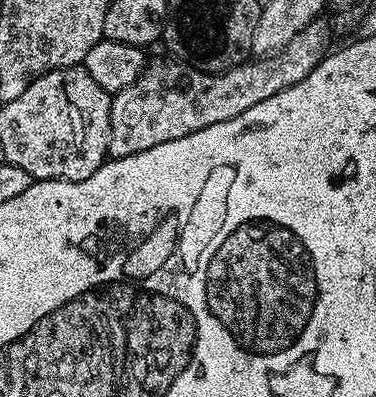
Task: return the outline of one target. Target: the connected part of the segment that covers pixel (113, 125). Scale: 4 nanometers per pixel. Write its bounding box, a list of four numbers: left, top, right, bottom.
[108,20,330,158]

